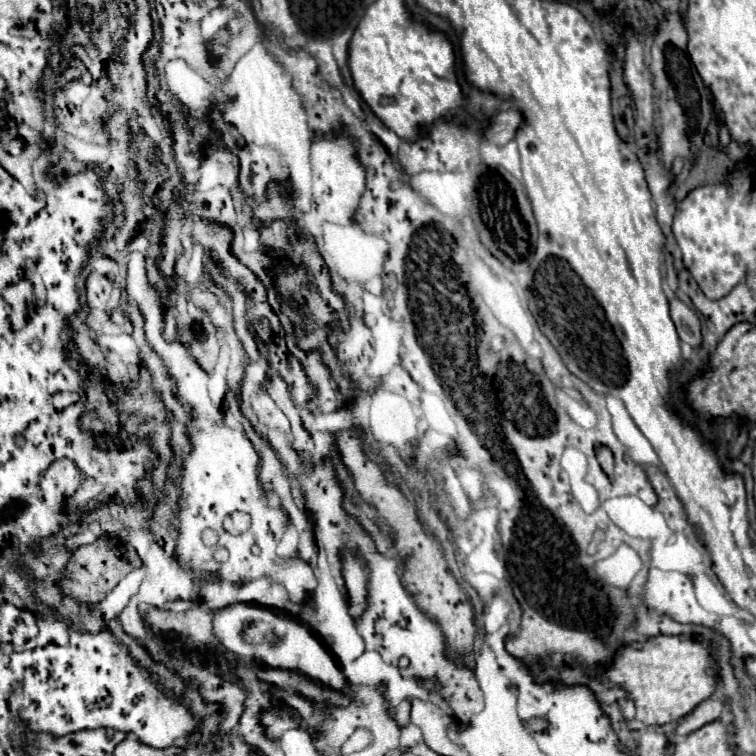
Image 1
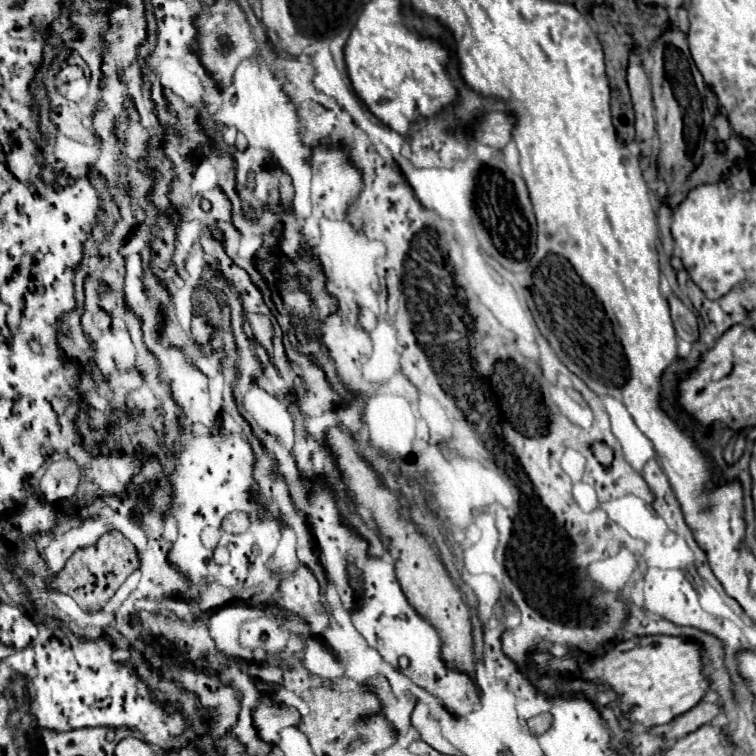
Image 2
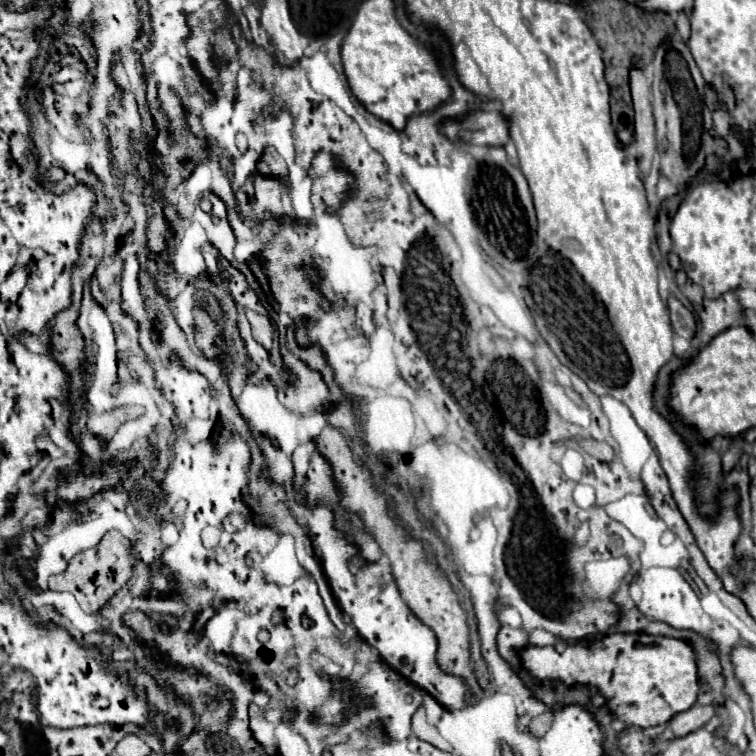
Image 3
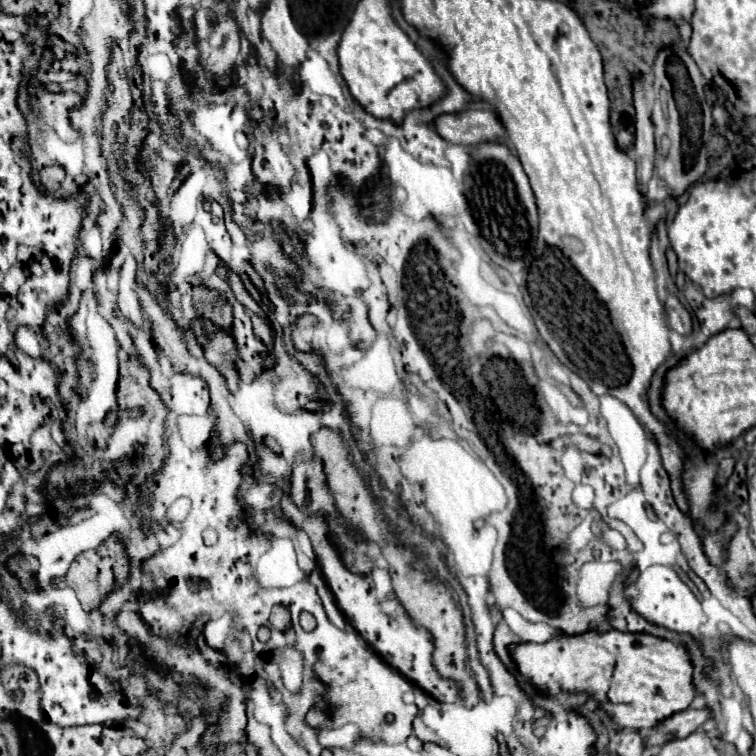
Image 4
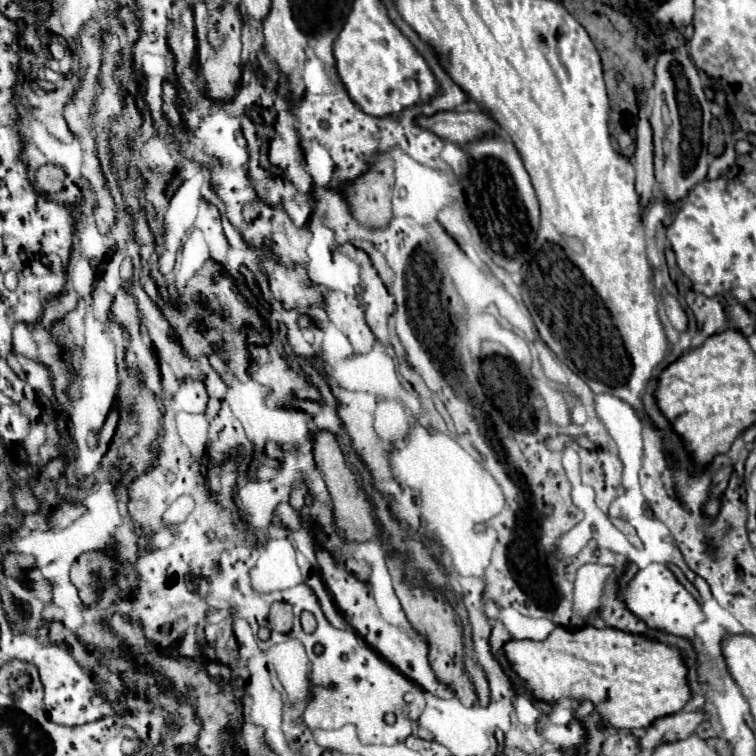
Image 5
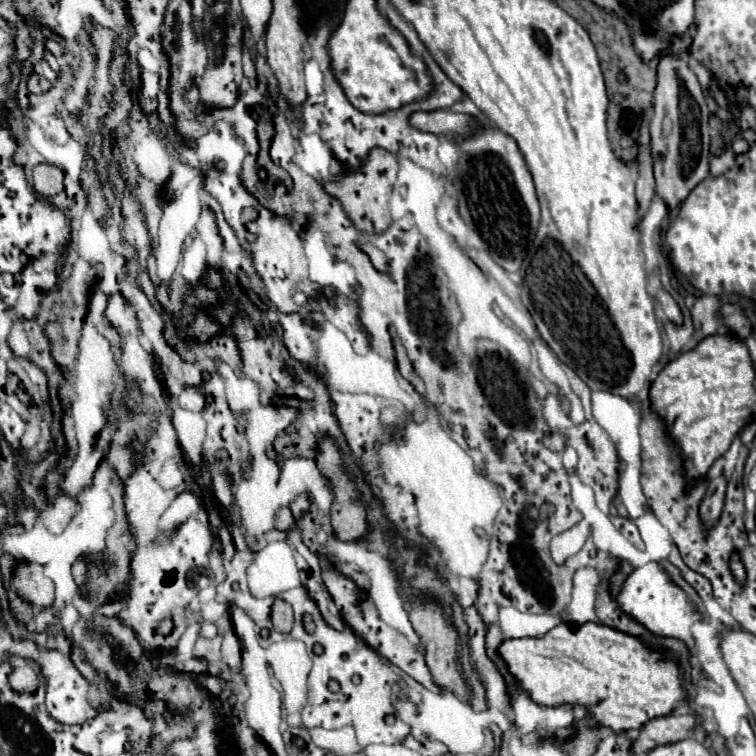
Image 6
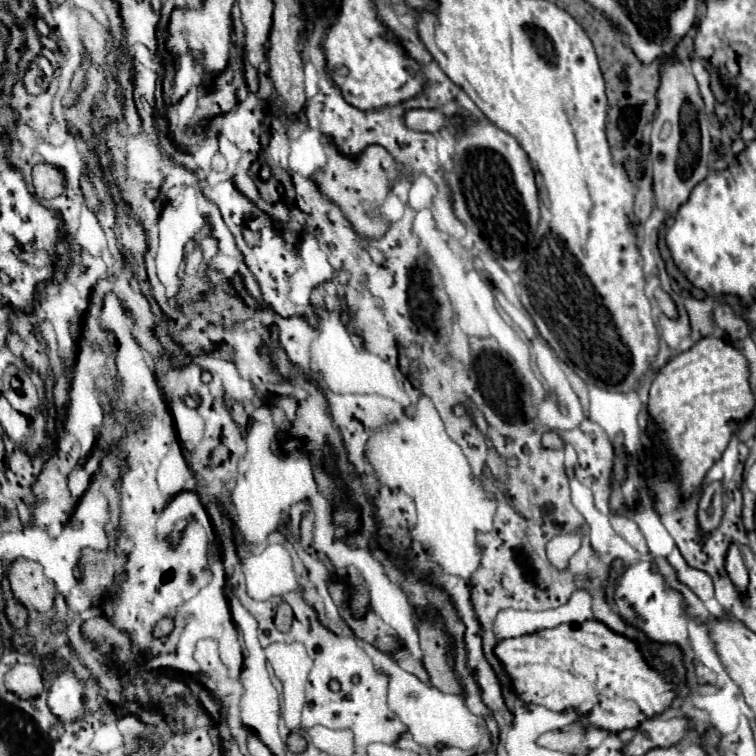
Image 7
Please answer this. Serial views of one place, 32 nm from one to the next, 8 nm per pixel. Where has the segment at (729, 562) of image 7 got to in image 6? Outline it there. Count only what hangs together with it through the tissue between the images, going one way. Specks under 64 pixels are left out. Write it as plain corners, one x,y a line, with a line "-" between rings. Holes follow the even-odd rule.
732,552
732,556
730,556
730,572
738,584
746,582
746,568
744,568
738,552

